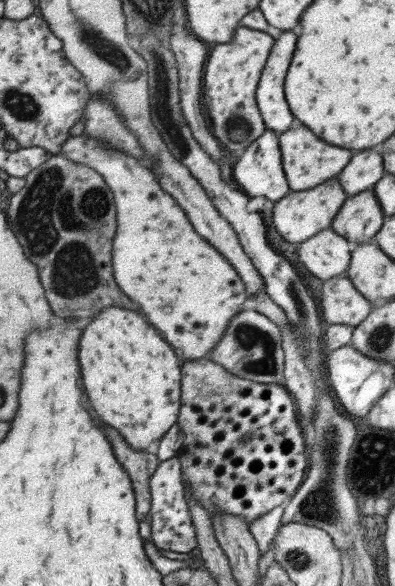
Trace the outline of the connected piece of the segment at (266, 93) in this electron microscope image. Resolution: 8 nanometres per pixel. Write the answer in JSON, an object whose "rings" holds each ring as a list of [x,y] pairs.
{"rings":[[[288,31],[282,32],[274,40],[272,52],[268,54],[255,91],[263,126],[276,134],[286,132],[294,126],[294,118],[282,96],[282,82],[295,49],[296,39],[296,36]]]}

